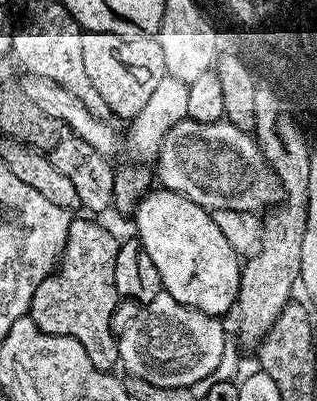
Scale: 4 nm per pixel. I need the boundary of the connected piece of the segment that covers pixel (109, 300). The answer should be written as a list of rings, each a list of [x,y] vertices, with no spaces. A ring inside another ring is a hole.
[[[71,218],[68,237],[58,266],[48,278],[40,281],[32,297],[32,305],[28,314],[44,333],[71,335],[73,339],[80,341],[88,357],[92,357],[92,365],[96,365],[96,369],[113,372],[114,366],[117,368],[120,363],[116,327],[114,331],[114,310],[117,309],[118,303],[120,304],[120,296],[116,289],[116,253],[120,246],[120,239],[117,239],[104,224],[97,223],[94,220],[97,218],[86,218],[90,219]]]

